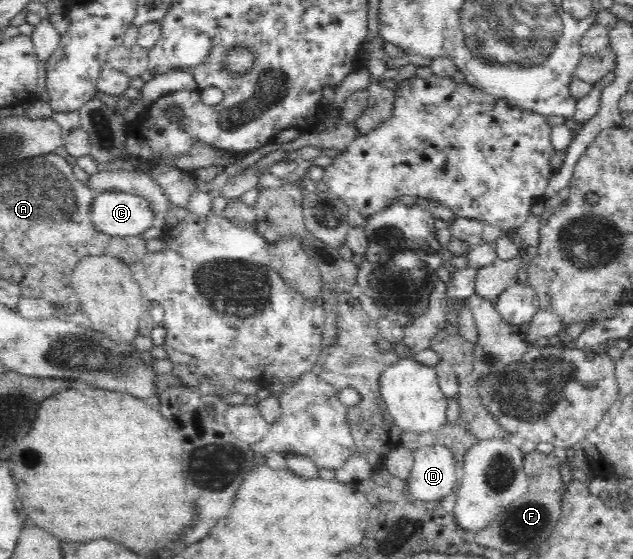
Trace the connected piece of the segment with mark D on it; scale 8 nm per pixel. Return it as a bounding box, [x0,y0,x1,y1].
[406,444,460,502]

